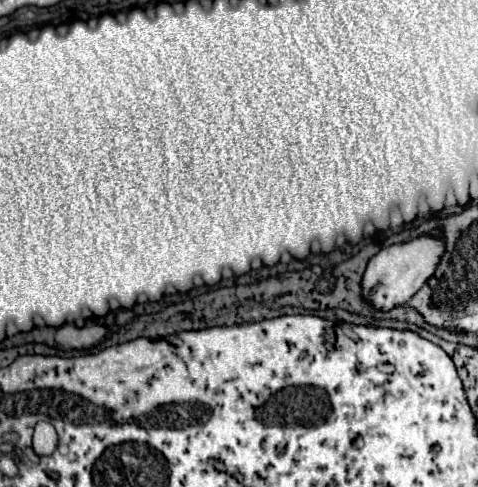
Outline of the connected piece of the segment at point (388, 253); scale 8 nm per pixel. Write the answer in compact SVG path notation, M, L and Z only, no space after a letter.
M426 233L420 235L416 239L410 239L406 243L396 243L390 245L386 249L382 249L380 253L376 253L364 273L362 279L362 295L376 307L382 311L390 311L396 305L404 305L412 299L412 295L426 283L426 279L430 279L430 275L434 275L442 255L444 255L446 243L442 237L434 235L434 233Z

